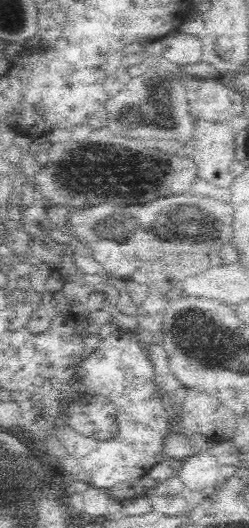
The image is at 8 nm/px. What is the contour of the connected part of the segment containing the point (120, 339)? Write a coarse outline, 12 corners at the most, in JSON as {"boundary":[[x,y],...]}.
{"boundary":[[114,332],[92,343],[79,387],[118,412],[98,441],[56,434],[92,486],[145,479],[166,459],[169,404],[145,346]]}

